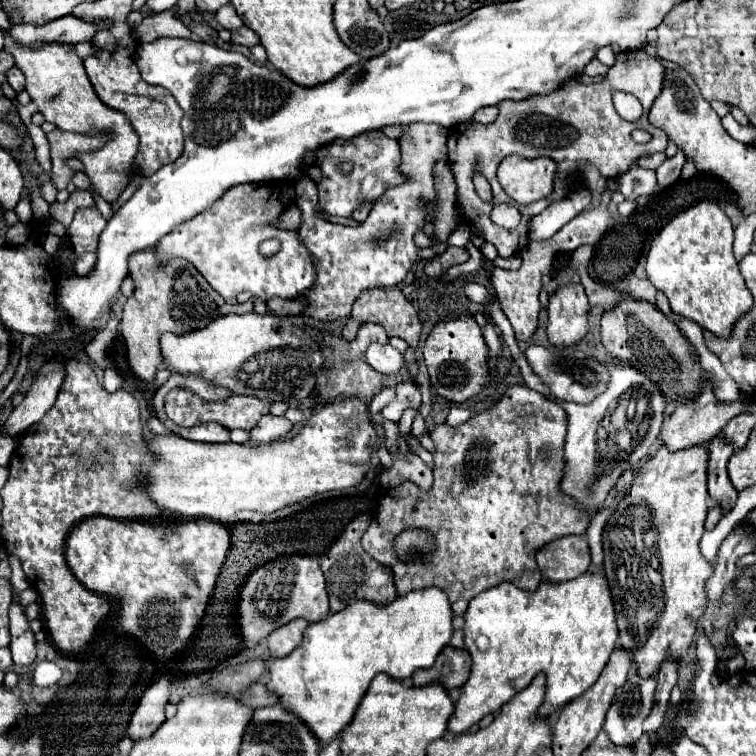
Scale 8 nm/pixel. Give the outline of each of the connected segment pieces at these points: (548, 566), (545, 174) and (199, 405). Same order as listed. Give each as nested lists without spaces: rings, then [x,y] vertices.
[[[564,536],[536,552],[536,562],[544,578],[552,584],[574,580],[590,566],[590,548],[582,536]]]
[[[506,156],[498,168],[498,180],[504,192],[518,204],[536,202],[552,192],[556,164],[546,156],[524,158]]]
[[[174,388],[166,394],[166,414],[178,426],[196,426],[196,424],[204,424],[204,422],[218,422],[230,430],[234,430],[234,428],[252,430],[262,416],[270,414],[270,402],[258,400],[254,396],[232,396],[224,402],[204,402],[202,398],[198,398],[196,394],[192,394],[186,388]]]

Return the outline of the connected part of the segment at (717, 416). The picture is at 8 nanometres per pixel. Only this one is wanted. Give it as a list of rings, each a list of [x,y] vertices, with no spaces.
[[[704,388],[704,392],[700,392],[696,404],[678,404],[676,406],[676,412],[664,420],[658,440],[670,452],[692,448],[692,446],[702,446],[702,444],[710,442],[712,438],[716,438],[728,420],[732,420],[734,416],[738,416],[742,412],[752,412],[752,408],[746,402],[720,402],[710,388]]]

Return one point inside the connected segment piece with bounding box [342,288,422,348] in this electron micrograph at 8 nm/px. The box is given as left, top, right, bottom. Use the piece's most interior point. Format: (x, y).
(388, 308)

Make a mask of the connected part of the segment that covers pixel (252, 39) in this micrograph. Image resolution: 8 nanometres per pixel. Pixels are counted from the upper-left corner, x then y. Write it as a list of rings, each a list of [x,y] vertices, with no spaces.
[[[242,26],[242,28],[238,28],[238,30],[232,32],[232,44],[242,44],[242,46],[252,48],[252,46],[258,44],[258,40],[260,38],[250,28],[246,28],[246,26]]]

